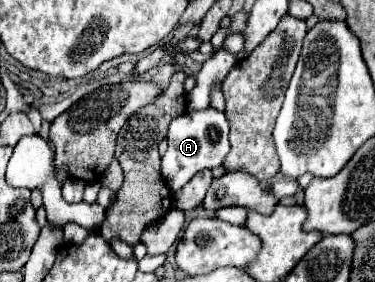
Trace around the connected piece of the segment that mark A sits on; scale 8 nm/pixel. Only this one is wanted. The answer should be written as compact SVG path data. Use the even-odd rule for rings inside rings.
M206 109L202 113L186 111L182 117L176 117L170 123L168 131L168 151L162 157L162 177L172 191L182 189L198 171L214 169L222 165L230 151L228 145L228 119L218 109Z

